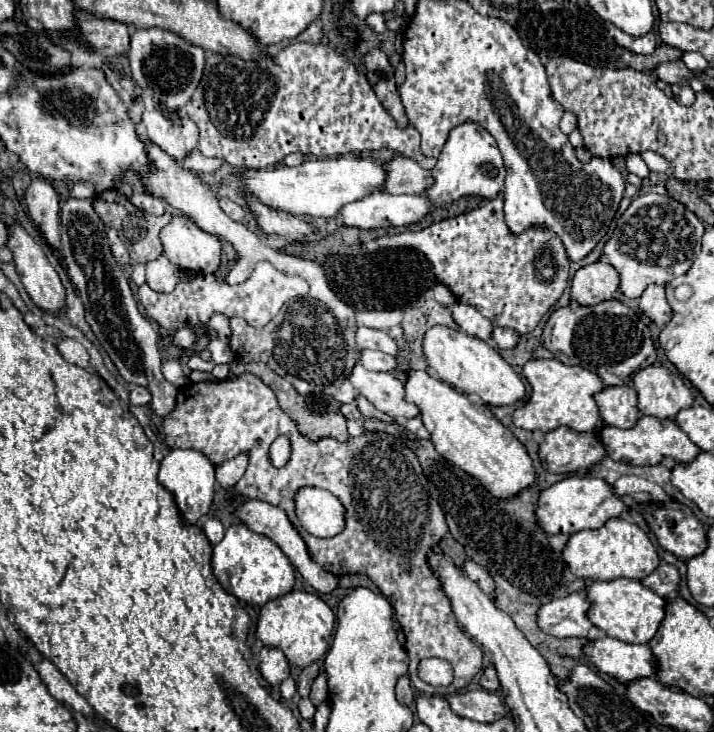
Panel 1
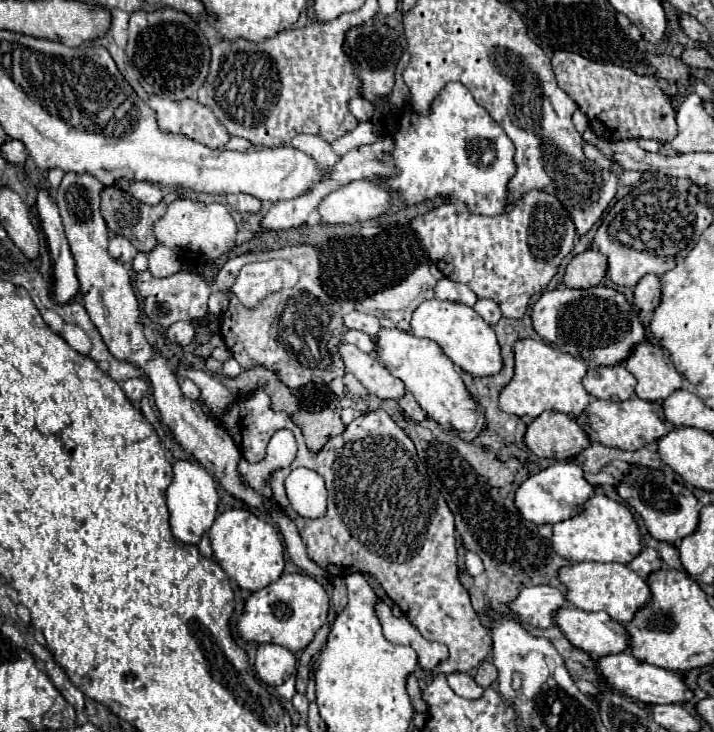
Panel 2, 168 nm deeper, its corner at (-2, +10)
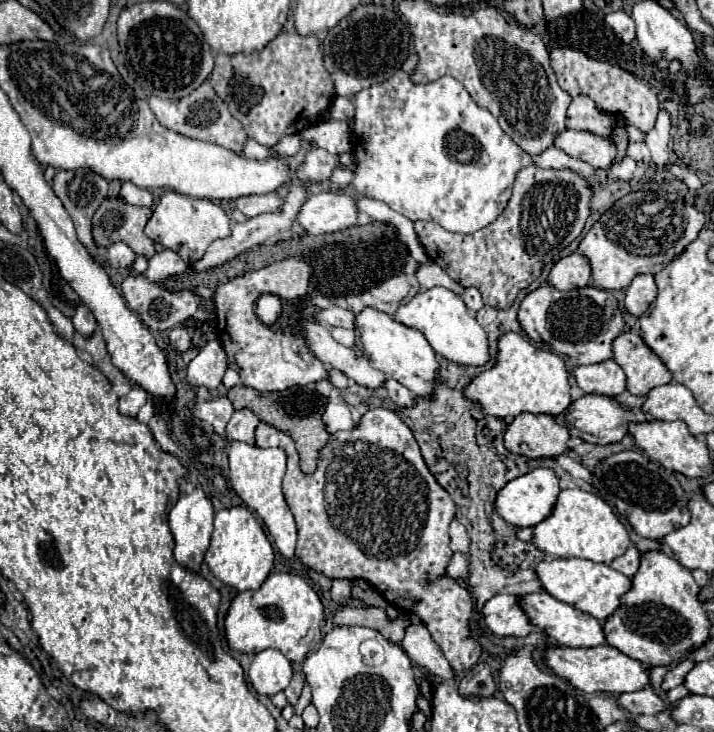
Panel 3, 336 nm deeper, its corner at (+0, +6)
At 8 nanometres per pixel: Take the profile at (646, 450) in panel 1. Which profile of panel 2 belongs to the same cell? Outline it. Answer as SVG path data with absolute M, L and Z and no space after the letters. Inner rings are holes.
M631 396L629 400L623 400L623 402L593 398L589 406L579 416L575 416L575 422L585 430L585 434L591 440L597 440L603 446L621 448L621 450L637 450L647 442L659 440L659 436L665 436L673 428L663 418L663 410L659 404L641 400L637 396Z

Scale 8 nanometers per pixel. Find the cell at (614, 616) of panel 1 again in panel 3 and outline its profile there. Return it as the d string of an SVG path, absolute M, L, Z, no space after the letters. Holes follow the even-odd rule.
M547 558L537 566L537 576L551 596L585 614L591 614L601 622L605 622L617 610L617 604L621 604L621 596L631 588L631 578L627 578L625 574L613 570L607 564L595 564L591 560L581 558L569 558L569 560Z

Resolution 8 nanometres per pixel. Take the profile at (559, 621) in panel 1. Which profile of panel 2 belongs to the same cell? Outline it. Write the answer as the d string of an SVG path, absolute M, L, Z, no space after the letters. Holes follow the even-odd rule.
M531 586L523 588L515 600L507 604L507 608L515 614L517 620L537 626L549 628L553 624L555 608L565 604L565 596L561 590L551 586Z

